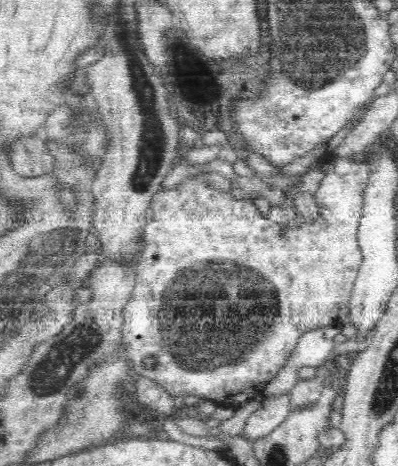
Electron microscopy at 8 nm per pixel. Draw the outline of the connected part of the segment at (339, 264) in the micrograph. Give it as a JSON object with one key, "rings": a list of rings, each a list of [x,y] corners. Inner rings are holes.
{"rings":[[[366,159],[360,162],[352,160],[337,162],[330,174],[324,177],[318,192],[313,196],[314,202],[318,206],[317,217],[296,219],[293,223],[294,227],[286,225],[286,222],[276,221],[273,214],[264,217],[254,204],[236,200],[231,193],[217,191],[208,180],[199,174],[186,177],[172,189],[162,189],[160,185],[159,191],[152,195],[149,202],[152,219],[145,225],[146,249],[141,255],[132,291],[122,310],[119,329],[122,344],[120,357],[129,364],[129,369],[140,377],[154,381],[161,390],[166,391],[173,398],[186,395],[202,400],[210,399],[217,405],[235,409],[259,396],[266,384],[272,381],[272,378],[288,361],[294,347],[306,333],[326,329],[326,327],[339,327],[341,320],[348,317],[349,301],[363,260],[357,242],[357,229],[364,202],[363,195],[371,173],[371,165]],[[144,354],[154,354],[158,358],[158,367],[154,371],[142,369],[139,361]]]}

